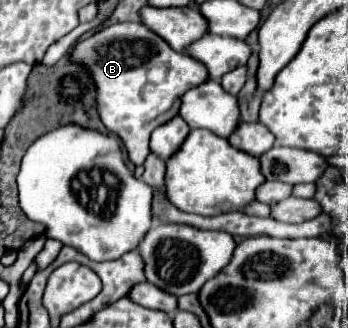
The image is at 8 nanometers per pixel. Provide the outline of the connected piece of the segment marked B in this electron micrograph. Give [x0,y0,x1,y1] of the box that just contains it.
[70,23,206,165]

